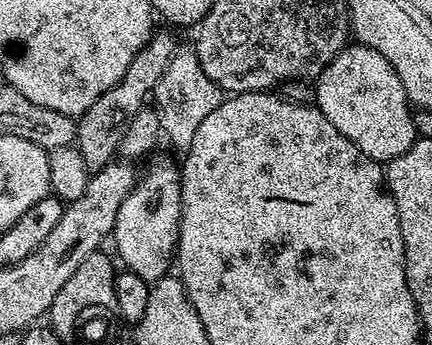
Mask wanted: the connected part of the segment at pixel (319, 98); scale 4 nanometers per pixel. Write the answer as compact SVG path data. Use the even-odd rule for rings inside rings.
M349 43L344 50L326 66L314 81L314 104L316 108L362 151L372 161L387 163L393 161L402 151L410 151L410 147L416 142L416 119L406 91L402 87L402 79L394 71L394 67L378 51L359 43Z

